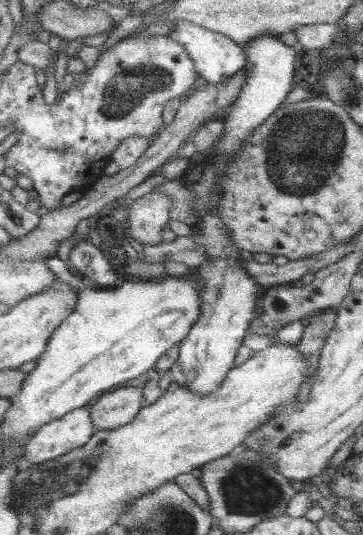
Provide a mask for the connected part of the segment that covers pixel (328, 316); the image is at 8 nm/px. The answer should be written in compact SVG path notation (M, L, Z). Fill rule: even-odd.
M325 309L317 317L313 317L305 326L303 336L296 346L305 355L316 356L325 344L331 328L337 320L337 309Z

